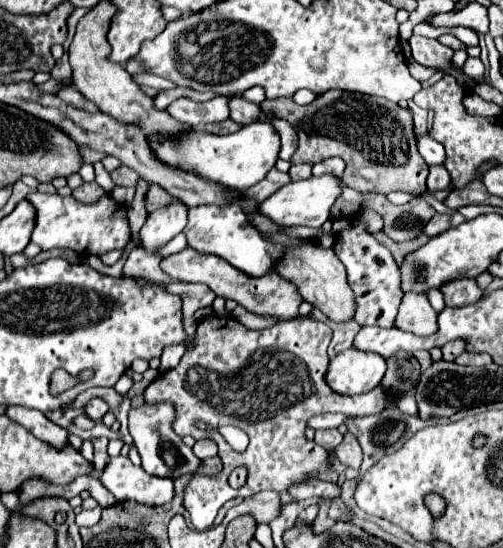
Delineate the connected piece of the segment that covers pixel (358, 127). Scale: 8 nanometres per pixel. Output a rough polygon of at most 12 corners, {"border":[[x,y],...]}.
{"border":[[338,89],[260,103],[290,163],[340,157],[358,191],[426,193],[412,109]]}

